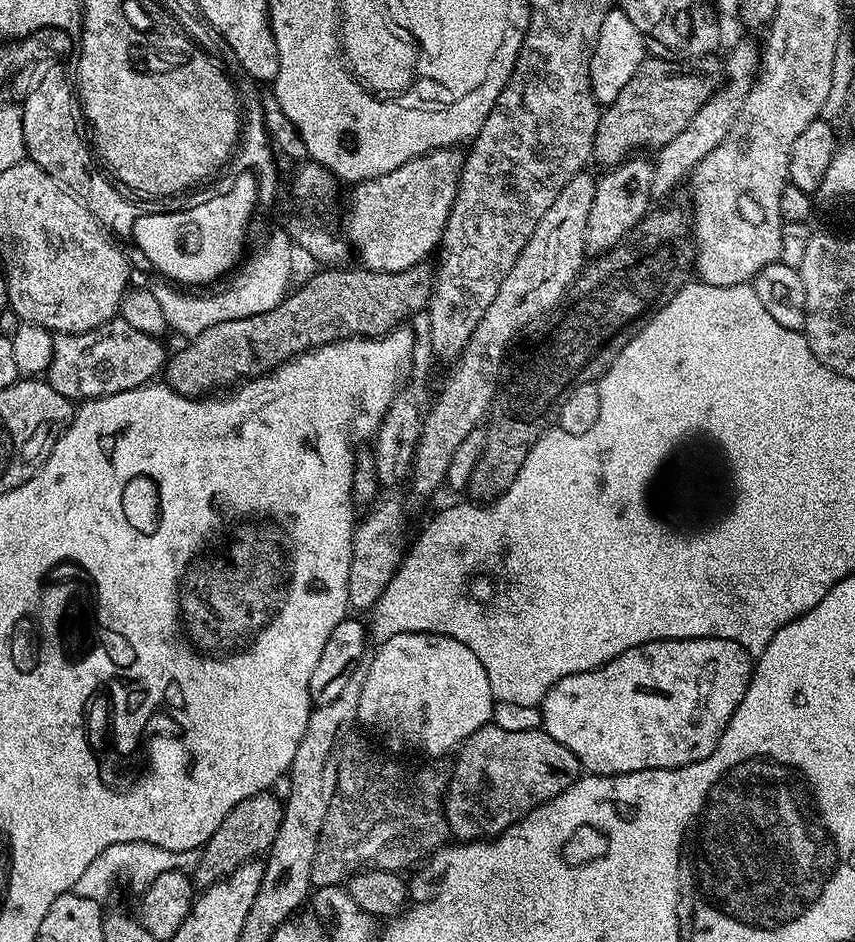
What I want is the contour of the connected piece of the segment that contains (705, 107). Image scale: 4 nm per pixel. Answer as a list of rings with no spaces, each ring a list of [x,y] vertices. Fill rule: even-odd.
[[[740,44],[729,54],[728,60],[726,56],[722,64],[724,77],[720,87],[702,105],[698,114],[694,114],[694,118],[690,118],[690,122],[686,122],[686,130],[681,130],[675,138],[670,138],[670,142],[666,142],[666,146],[662,146],[655,153],[652,170],[653,197],[660,198],[660,196],[666,195],[683,176],[684,179],[689,177],[698,162],[706,154],[710,154],[710,150],[714,150],[714,146],[718,146],[722,142],[722,138],[726,138],[746,94],[750,94],[752,83],[756,81],[760,58],[761,53],[758,51],[757,45],[755,48],[752,44]]]

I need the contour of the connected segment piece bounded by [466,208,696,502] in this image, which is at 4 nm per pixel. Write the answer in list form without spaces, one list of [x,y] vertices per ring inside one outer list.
[[[660,208],[657,212],[656,209],[649,211],[623,240],[618,241],[608,252],[597,255],[593,259],[596,261],[593,264],[591,261],[581,271],[576,281],[568,287],[568,293],[539,325],[540,333],[529,344],[522,345],[520,349],[517,347],[507,357],[500,382],[496,385],[490,415],[486,420],[486,446],[482,450],[482,458],[478,458],[478,466],[474,466],[474,474],[470,474],[466,489],[473,501],[491,502],[507,490],[510,482],[514,482],[518,470],[522,470],[522,462],[526,462],[526,454],[534,446],[534,442],[548,431],[556,415],[560,413],[560,401],[568,391],[577,384],[599,381],[626,346],[626,342],[630,342],[630,338],[634,338],[641,326],[689,283],[694,272],[695,258],[690,220],[685,209],[683,212],[680,208]]]

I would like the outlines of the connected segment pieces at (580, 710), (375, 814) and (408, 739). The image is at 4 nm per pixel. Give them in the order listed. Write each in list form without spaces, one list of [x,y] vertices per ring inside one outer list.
[[[694,638],[693,640],[651,640],[642,646],[634,646],[618,658],[598,666],[594,670],[586,670],[582,674],[570,674],[562,678],[547,694],[544,700],[538,705],[540,710],[540,722],[546,734],[554,738],[557,742],[562,742],[566,750],[578,758],[581,769],[585,773],[594,776],[617,776],[618,774],[630,774],[638,770],[654,770],[655,768],[681,768],[687,764],[692,764],[696,760],[706,758],[718,746],[718,738],[726,730],[734,710],[738,710],[738,702],[742,702],[742,694],[750,686],[752,677],[753,657],[748,655],[748,651],[738,642],[730,642],[722,638]]]
[[[354,740],[340,753],[334,798],[330,798],[330,810],[326,810],[326,822],[322,822],[322,834],[318,838],[314,866],[310,870],[313,889],[343,885],[353,873],[365,869],[399,874],[404,872],[403,868],[415,869],[450,840],[444,817],[444,790],[448,787],[449,773],[428,762],[413,776],[404,776],[402,765],[387,760],[380,752],[371,752],[362,741]]]
[[[430,632],[394,634],[375,649],[372,660],[367,661],[366,682],[362,682],[362,698],[358,698],[357,721],[361,725],[381,732],[396,748],[417,748],[428,758],[444,756],[459,749],[470,734],[474,734],[492,718],[494,697],[490,690],[490,678],[482,670],[482,662],[474,658],[470,646],[462,646],[449,636],[434,636]]]

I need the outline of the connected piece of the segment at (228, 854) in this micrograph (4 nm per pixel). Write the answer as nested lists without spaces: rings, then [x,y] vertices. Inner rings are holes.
[[[271,791],[259,792],[256,796],[246,798],[246,802],[238,802],[238,806],[234,806],[234,810],[222,818],[222,826],[218,826],[218,830],[214,830],[212,837],[199,849],[194,864],[194,880],[197,885],[217,884],[223,876],[238,870],[238,866],[255,861],[259,852],[260,855],[267,853],[284,817],[281,797],[272,795]]]

